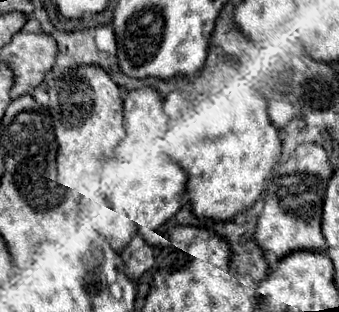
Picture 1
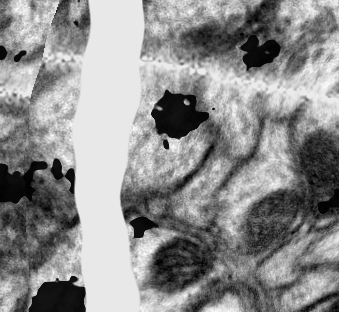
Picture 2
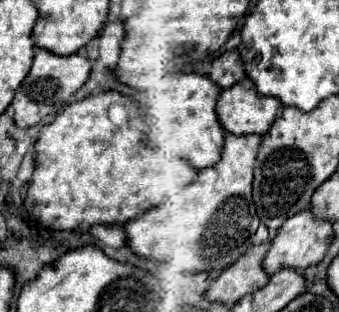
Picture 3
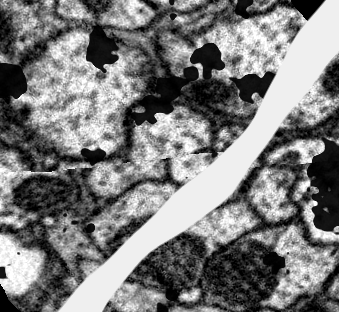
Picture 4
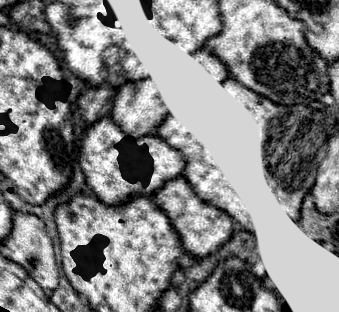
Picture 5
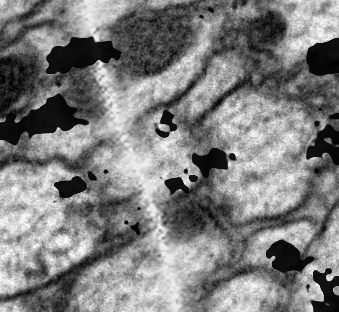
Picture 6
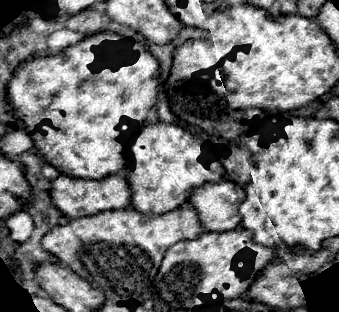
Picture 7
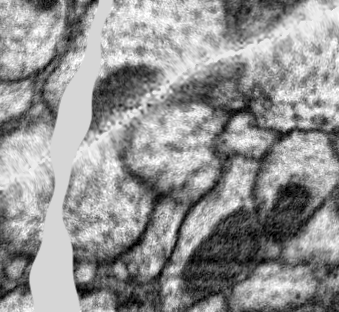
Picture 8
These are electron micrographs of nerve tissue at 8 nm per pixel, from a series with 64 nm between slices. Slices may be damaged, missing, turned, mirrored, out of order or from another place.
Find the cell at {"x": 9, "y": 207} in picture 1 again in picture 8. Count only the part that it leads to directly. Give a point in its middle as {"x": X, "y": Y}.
{"x": 298, "y": 174}

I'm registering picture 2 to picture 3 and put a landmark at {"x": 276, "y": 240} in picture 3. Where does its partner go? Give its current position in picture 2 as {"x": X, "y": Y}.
{"x": 314, "y": 240}

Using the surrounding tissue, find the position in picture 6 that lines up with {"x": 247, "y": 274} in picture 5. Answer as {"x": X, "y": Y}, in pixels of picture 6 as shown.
{"x": 248, "y": 23}

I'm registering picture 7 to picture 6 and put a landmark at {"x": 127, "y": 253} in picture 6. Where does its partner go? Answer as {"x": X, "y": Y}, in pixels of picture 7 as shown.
{"x": 248, "y": 102}

